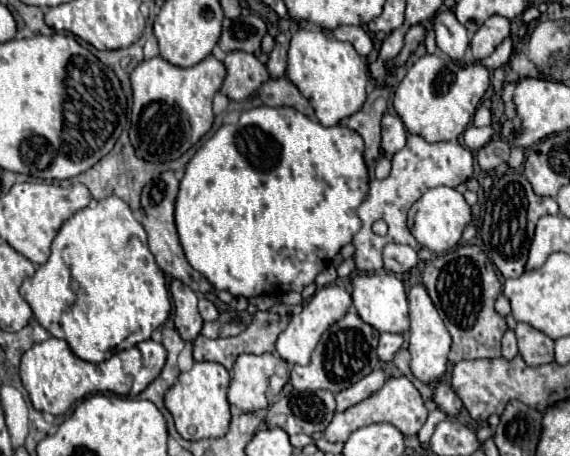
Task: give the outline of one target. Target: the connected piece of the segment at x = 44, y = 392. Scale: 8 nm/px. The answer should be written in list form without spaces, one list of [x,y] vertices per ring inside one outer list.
[[[49,337],[43,343],[35,343],[21,357],[21,381],[27,389],[31,403],[37,411],[47,411],[51,415],[63,415],[75,401],[91,393],[117,393],[125,397],[139,395],[153,379],[159,377],[165,365],[165,347],[147,339],[131,349],[115,353],[109,361],[87,363],[79,359],[63,339]]]

